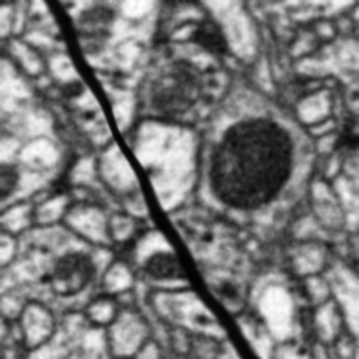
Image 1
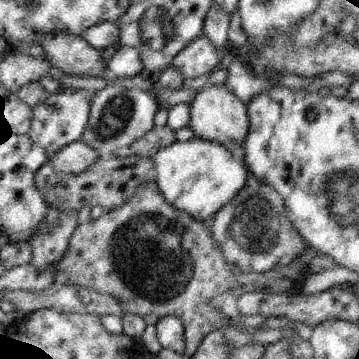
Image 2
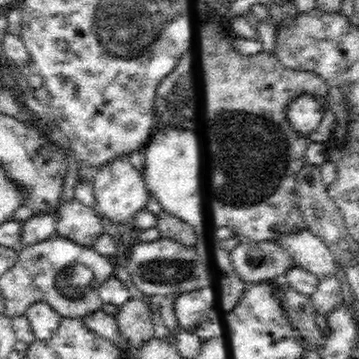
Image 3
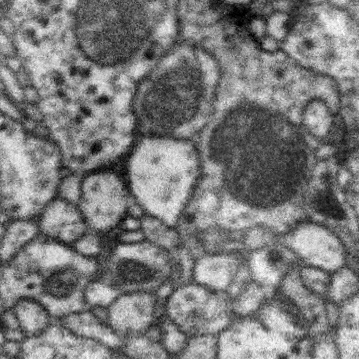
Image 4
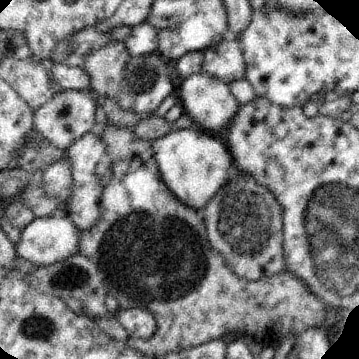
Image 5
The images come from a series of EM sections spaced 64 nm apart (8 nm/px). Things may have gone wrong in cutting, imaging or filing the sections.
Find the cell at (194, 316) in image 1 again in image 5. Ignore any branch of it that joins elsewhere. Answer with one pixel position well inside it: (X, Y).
(68, 116)

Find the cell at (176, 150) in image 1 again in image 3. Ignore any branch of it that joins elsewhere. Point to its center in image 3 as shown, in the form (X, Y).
(185, 169)

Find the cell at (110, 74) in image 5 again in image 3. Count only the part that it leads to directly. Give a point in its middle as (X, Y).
(134, 321)

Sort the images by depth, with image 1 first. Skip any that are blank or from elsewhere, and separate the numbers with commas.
1, 2, 3, 4, 5

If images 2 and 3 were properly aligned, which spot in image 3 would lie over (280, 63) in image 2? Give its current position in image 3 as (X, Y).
(47, 149)

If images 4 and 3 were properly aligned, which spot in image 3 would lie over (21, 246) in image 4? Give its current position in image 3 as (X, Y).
(33, 246)

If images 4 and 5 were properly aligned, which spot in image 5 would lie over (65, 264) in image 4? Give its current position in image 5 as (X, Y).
(187, 37)

